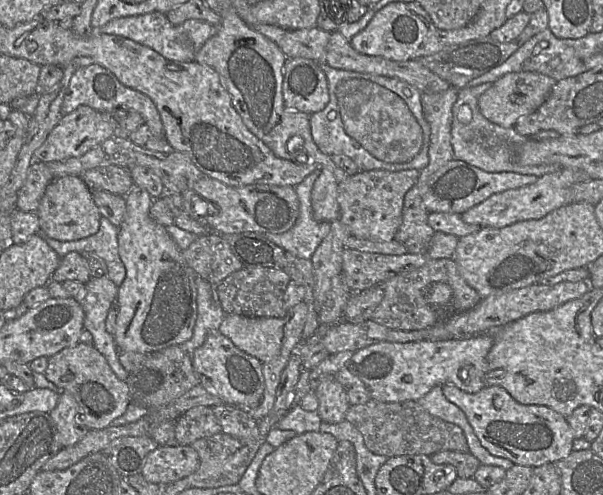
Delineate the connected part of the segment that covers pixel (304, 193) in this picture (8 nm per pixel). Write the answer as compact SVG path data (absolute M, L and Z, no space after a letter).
M315 170L294 187L299 200L299 216L295 224L282 234L265 234L271 242L285 251L308 260L311 260L331 228L330 222L318 222L313 218L311 192L319 174L320 170Z

